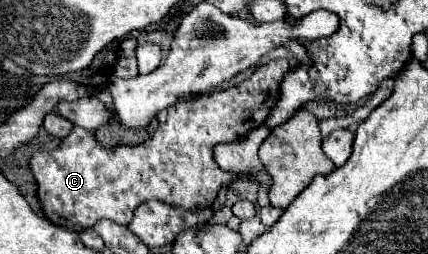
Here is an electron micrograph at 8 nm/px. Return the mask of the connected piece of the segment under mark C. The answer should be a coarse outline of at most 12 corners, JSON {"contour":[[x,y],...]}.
{"contour":[[288,61],[176,103],[140,145],[74,125],[30,159],[44,215],[130,225],[240,179],[214,147],[268,119]]}

